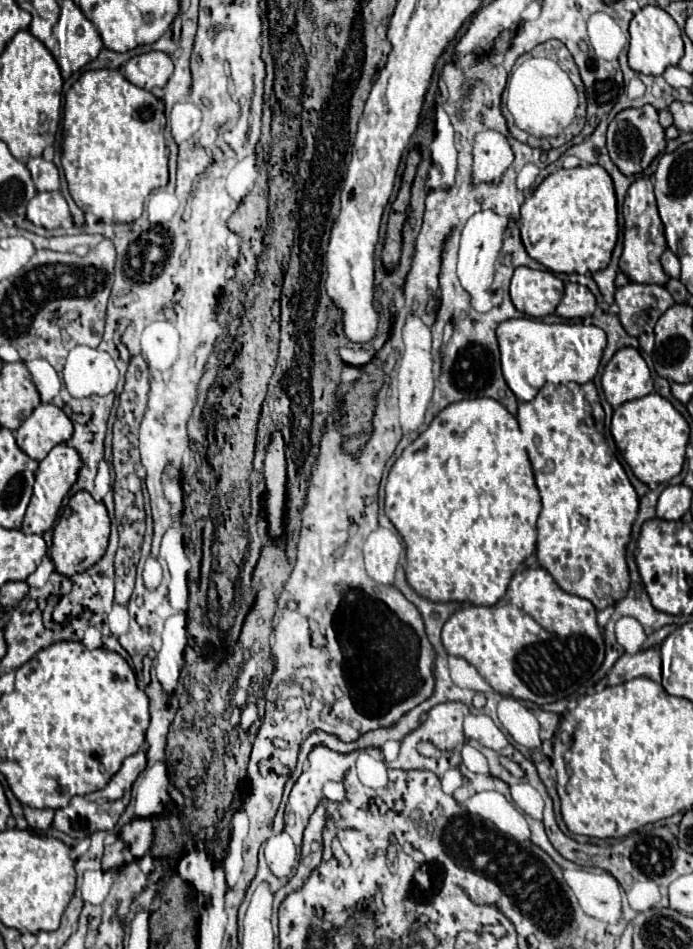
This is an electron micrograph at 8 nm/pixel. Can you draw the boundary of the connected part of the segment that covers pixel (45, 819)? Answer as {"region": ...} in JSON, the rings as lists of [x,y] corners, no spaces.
{"region":[[[24,808],[24,816],[30,824],[32,830],[46,830],[52,826],[52,820],[54,820],[54,810],[50,808],[42,808],[42,810],[36,810],[36,808]]]}

